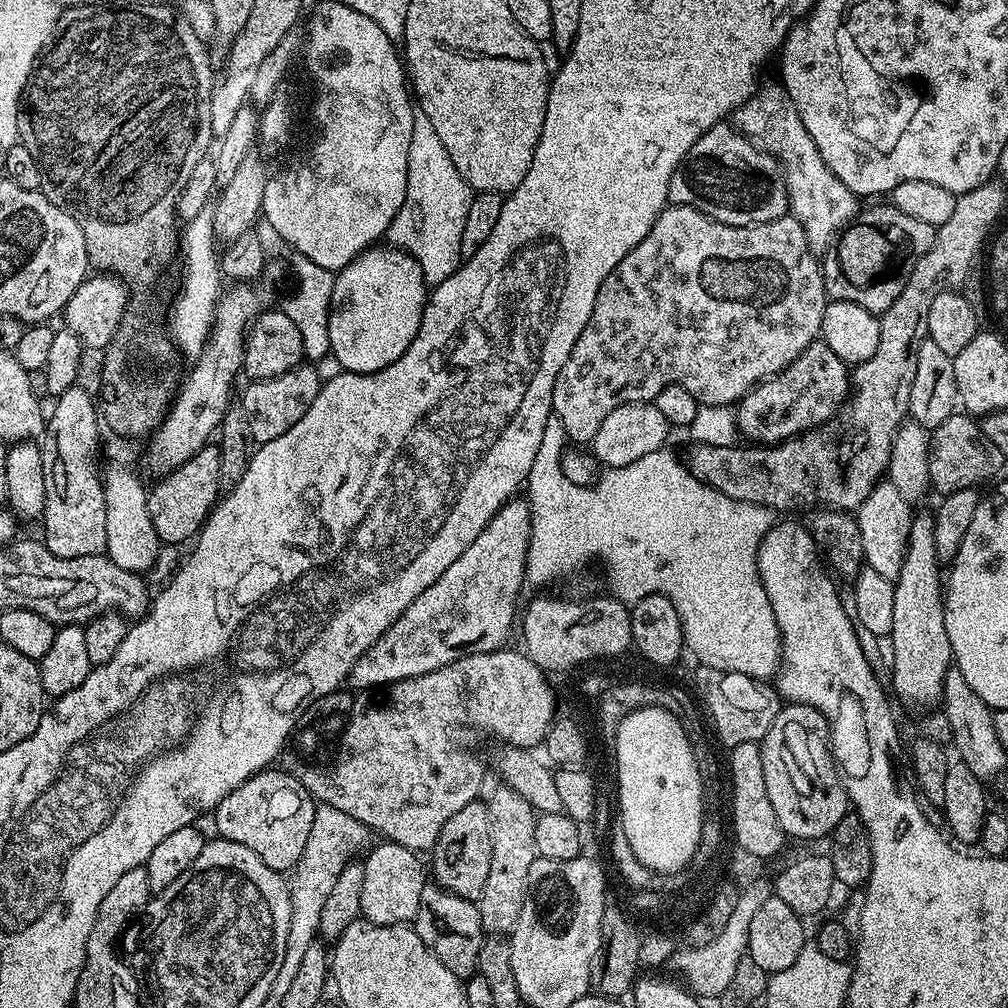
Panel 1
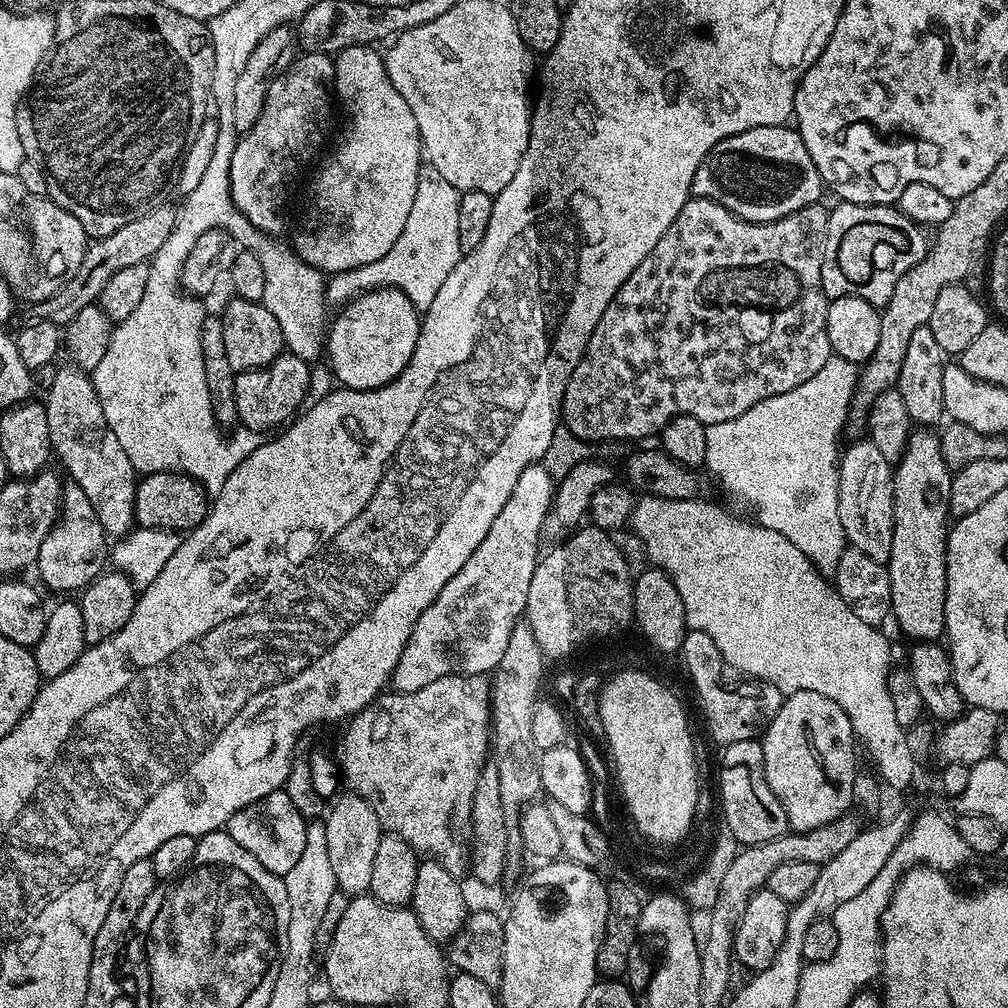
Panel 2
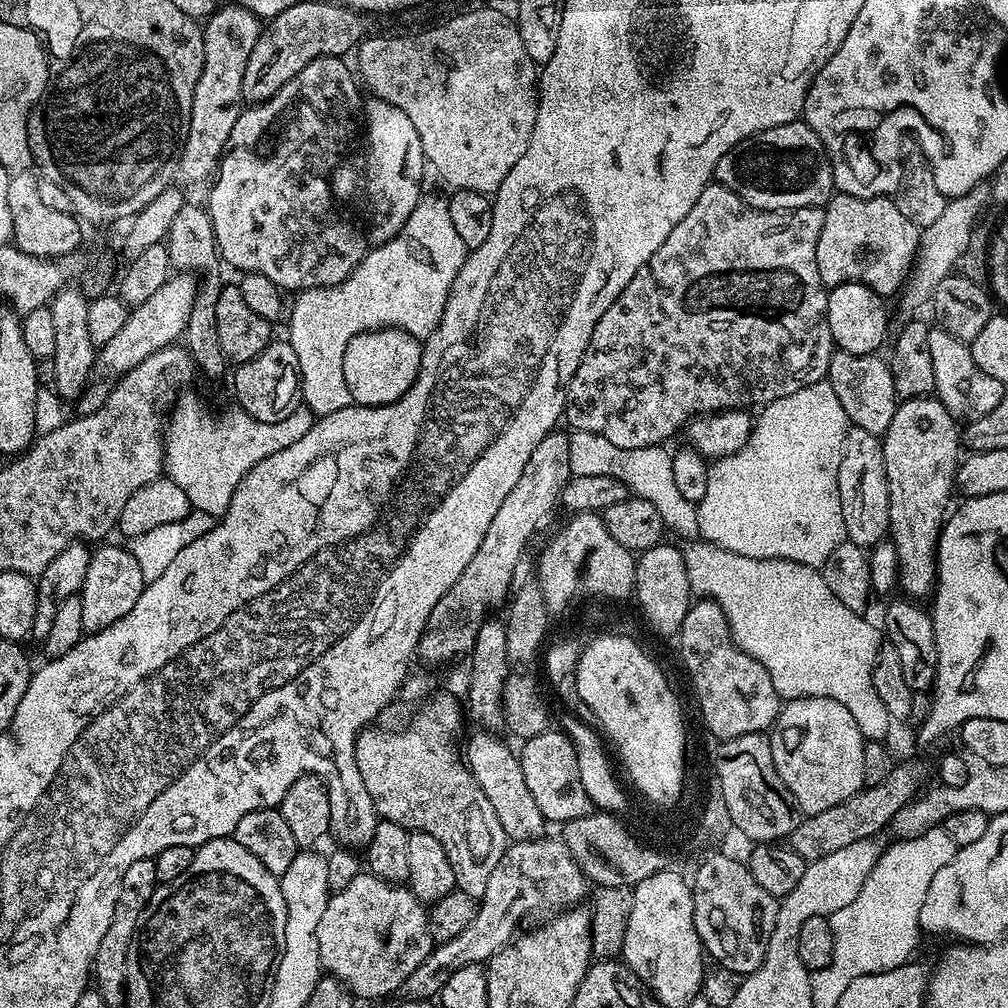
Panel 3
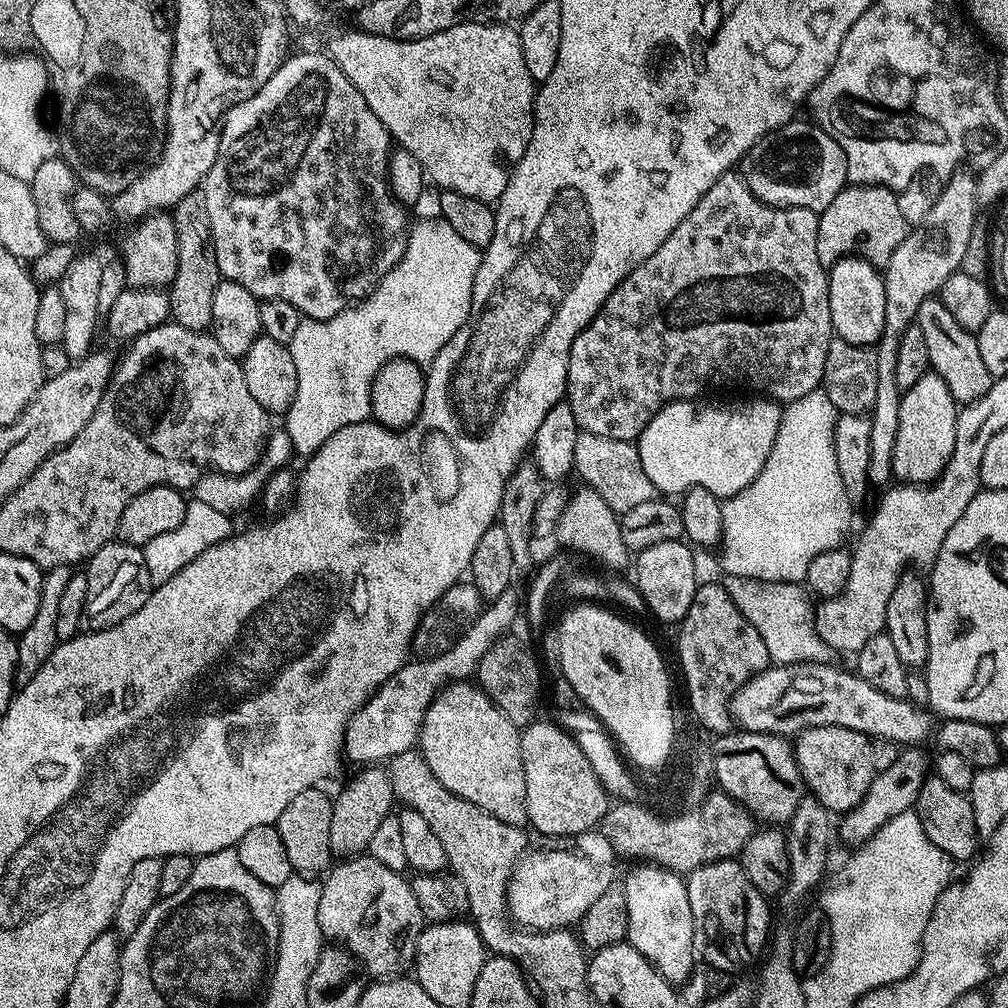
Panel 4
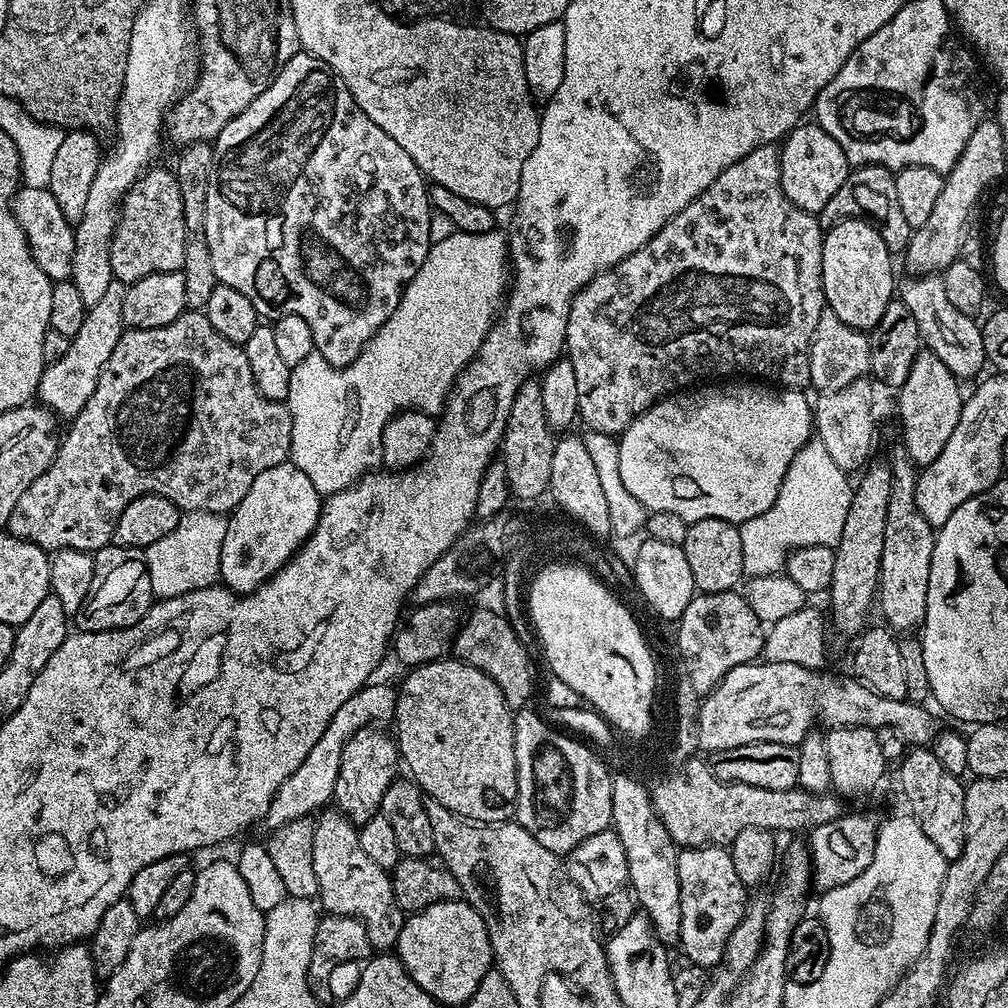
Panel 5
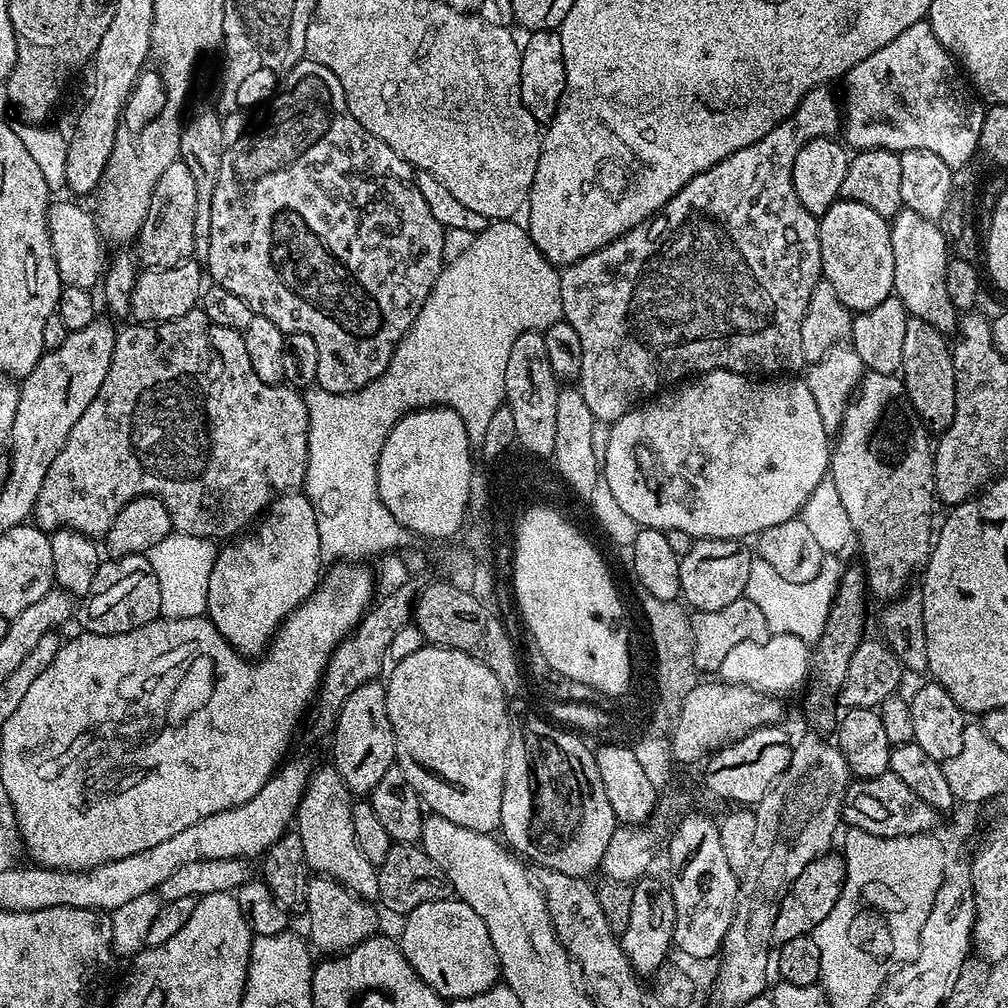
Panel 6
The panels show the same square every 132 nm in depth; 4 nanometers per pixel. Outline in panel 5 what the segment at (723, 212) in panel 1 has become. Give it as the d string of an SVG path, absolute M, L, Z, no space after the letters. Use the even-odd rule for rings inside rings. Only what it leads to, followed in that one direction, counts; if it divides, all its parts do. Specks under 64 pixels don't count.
M801 122L784 137L780 149L780 181L782 190L794 206L813 214L819 214L838 194L838 186L846 182L850 165L842 146L826 134L815 122Z

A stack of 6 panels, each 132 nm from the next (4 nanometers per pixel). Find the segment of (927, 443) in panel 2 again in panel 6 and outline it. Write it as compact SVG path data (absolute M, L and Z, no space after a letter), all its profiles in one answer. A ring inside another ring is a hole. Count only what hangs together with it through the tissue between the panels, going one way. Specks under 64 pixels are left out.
M909 319L906 339L902 342L902 366L899 370L910 402L921 420L933 433L939 434L954 422L954 402L956 401L956 379L952 349L947 335L921 320Z

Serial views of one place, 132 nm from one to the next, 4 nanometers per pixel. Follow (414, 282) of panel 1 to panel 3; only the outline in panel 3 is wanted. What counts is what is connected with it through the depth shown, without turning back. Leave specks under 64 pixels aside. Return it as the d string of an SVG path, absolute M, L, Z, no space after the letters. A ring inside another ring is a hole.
M384 327L358 333L350 339L342 358L342 371L352 395L351 403L373 408L398 402L398 398L402 398L402 394L414 386L423 353L421 341L401 328Z

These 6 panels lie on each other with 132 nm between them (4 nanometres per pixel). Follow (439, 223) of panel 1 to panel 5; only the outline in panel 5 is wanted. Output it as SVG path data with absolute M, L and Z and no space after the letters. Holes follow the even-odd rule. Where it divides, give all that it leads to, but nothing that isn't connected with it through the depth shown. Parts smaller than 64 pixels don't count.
M493 230L486 234L470 234L469 232L449 231L449 236L444 236L435 241L432 249L426 254L426 262L414 274L414 278L404 288L402 298L398 302L398 310L390 314L390 318L380 327L379 330L368 340L359 355L349 361L341 368L329 363L326 358L322 358L319 352L313 351L292 369L290 376L290 391L286 398L286 403L291 414L291 454L289 461L298 466L310 482L313 482L314 488L322 496L329 496L334 493L343 492L349 485L356 483L368 471L377 469L382 462L381 456L381 436L384 433L384 427L388 425L397 412L425 412L427 416L433 418L439 417L444 410L444 401L447 400L449 392L452 391L452 385L455 384L460 371L467 368L468 363L476 357L480 351L482 342L486 334L491 330L492 325L501 311L502 305L506 299L506 285L510 280L510 261L508 259L508 238L500 230Z

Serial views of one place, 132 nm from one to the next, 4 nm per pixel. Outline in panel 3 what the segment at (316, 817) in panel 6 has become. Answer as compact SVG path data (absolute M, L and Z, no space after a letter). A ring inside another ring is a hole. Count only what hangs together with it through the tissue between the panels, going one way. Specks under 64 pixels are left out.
M362 874L358 878L354 878L342 890L331 893L326 902L326 910L322 913L322 919L318 921L318 954L320 955L320 967L329 976L335 976L337 980L341 980L353 997L364 1000L376 1000L379 996L388 996L399 993L400 987L404 985L404 980L410 978L410 974L414 974L414 970L418 970L418 966L422 966L422 962L430 955L434 947L434 941L428 933L428 914L425 905L420 903L418 897L411 892L403 884L391 884L382 878L371 874Z

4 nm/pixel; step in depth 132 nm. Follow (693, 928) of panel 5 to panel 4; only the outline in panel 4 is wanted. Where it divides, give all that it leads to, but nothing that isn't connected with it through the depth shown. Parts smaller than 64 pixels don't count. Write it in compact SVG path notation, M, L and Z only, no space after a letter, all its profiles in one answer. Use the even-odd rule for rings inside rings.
M736 858L710 862L689 872L686 883L699 959L723 973L735 974L759 954L764 943L764 947L769 943L769 901L754 886L754 882L746 878L744 867Z

